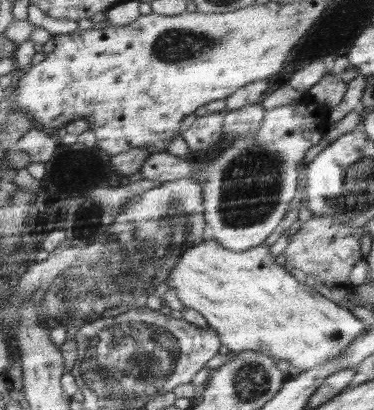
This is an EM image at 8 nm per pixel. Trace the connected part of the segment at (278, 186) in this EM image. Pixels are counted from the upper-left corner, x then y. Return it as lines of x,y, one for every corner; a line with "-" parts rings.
308,98
296,104
266,110
261,124
253,134
239,136
231,141
212,161
181,158
166,151
152,153
140,172
144,180
168,182
184,177
202,184
206,225
209,237
232,251
246,251
264,244
264,239
282,221
296,185
296,165
304,159
308,149
325,137
326,121
318,121
322,107

